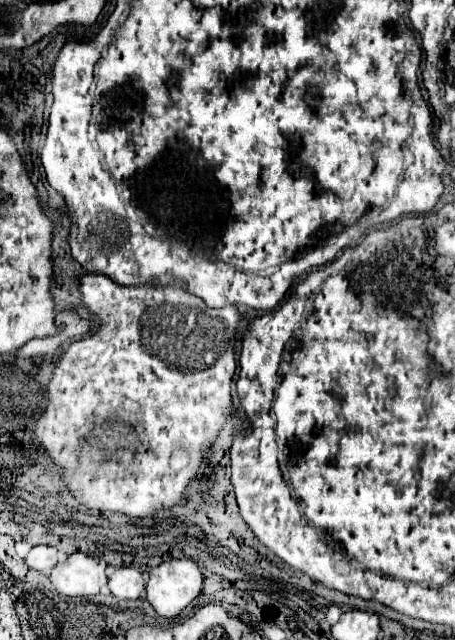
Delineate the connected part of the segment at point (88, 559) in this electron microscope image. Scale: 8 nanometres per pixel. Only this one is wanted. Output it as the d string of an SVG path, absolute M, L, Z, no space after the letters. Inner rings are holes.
M72 553L50 575L56 591L66 597L94 597L106 585L106 561L102 557Z

